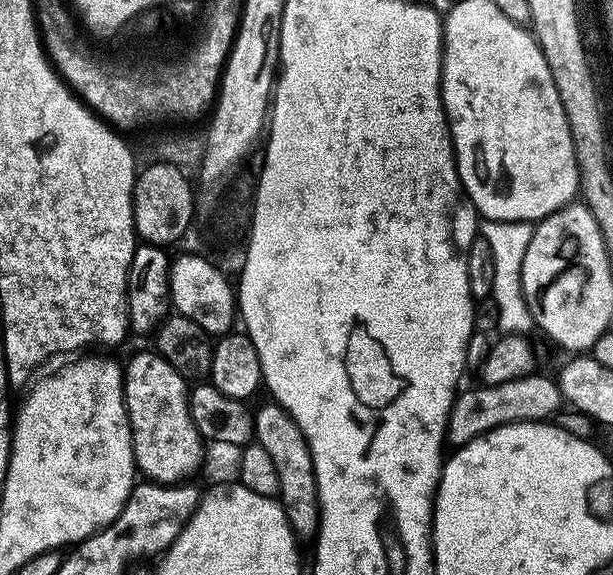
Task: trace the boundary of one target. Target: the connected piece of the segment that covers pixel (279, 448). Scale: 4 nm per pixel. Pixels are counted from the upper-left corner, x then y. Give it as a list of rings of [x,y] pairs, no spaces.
[[[277,403],[269,404],[254,409],[254,441],[260,447],[264,447],[264,451],[268,451],[268,456],[272,458],[272,463],[276,463],[276,476],[280,478],[277,500],[290,521],[295,537],[317,538],[320,523],[318,488],[308,443],[300,427],[296,427],[292,415],[288,415],[288,411],[284,411],[284,407],[280,407]]]

